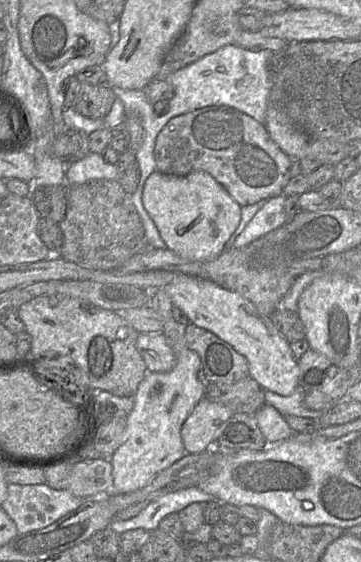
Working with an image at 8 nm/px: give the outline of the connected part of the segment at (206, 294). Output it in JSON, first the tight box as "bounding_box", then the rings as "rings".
{"bounding_box":[162,274,299,396],"rings":[[[177,274],[162,289],[170,296],[173,306],[184,312],[190,323],[212,332],[244,356],[248,363],[248,376],[264,390],[281,396],[295,392],[299,368],[290,343],[274,326],[271,317],[261,314],[250,300],[211,280],[187,274]]]}

